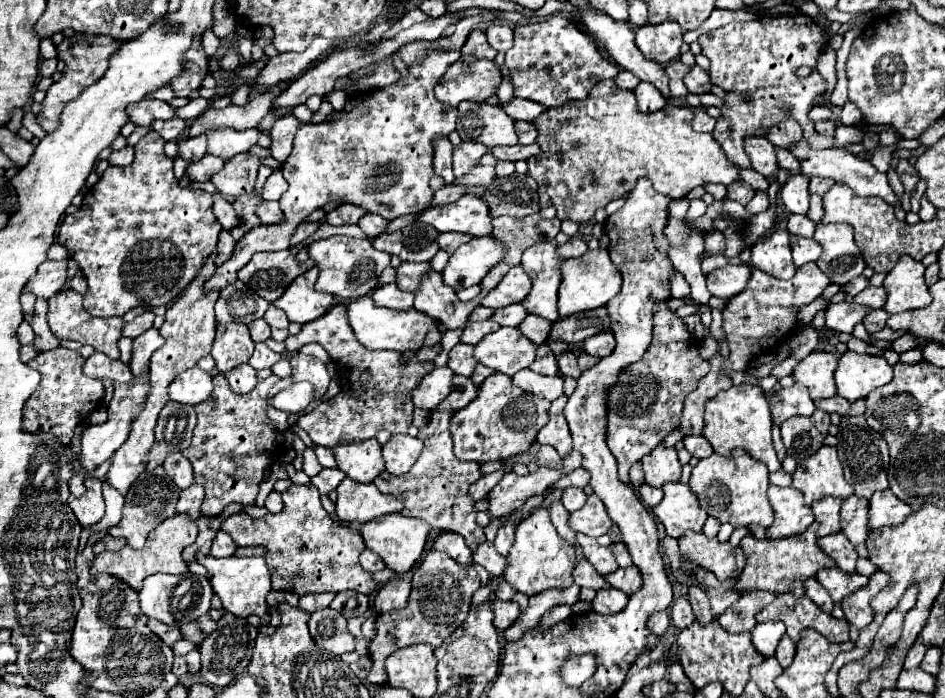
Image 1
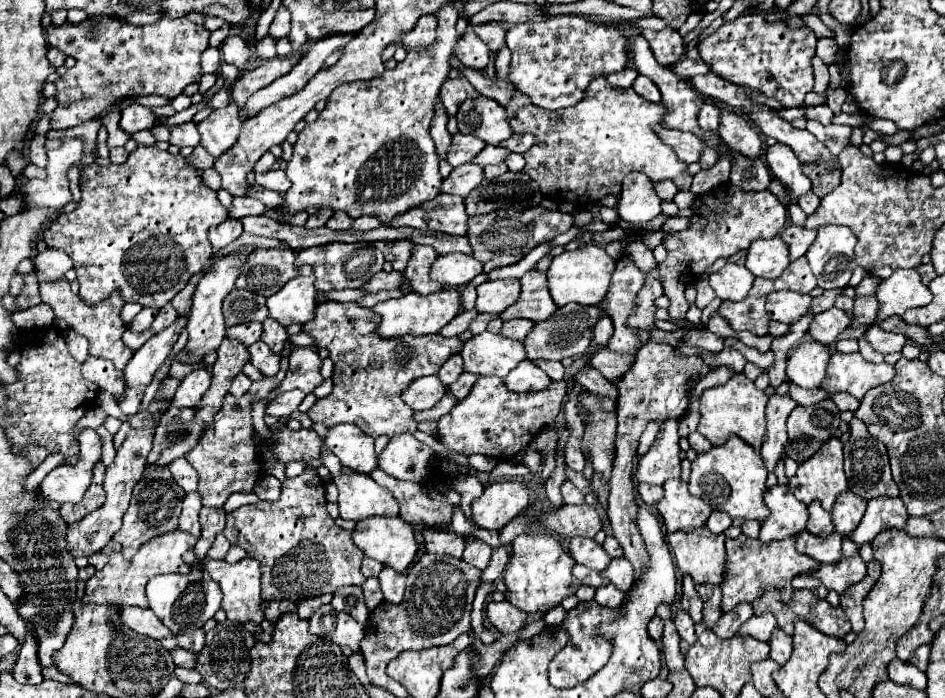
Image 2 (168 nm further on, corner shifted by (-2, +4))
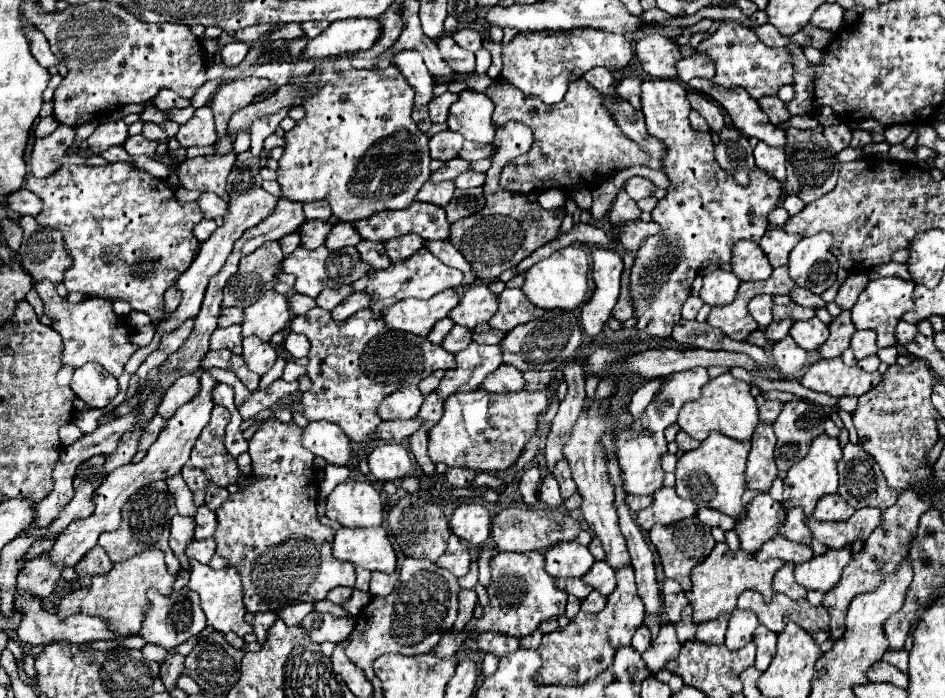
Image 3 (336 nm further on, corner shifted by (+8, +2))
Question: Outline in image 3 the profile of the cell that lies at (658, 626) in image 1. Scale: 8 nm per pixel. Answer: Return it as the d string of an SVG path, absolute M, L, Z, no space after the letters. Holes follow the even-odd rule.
M642 624L642 626L636 630L634 638L632 638L632 648L634 648L634 650L638 650L638 652L642 654L642 652L646 652L646 650L650 648L650 644L652 644L650 630L648 630L648 628Z

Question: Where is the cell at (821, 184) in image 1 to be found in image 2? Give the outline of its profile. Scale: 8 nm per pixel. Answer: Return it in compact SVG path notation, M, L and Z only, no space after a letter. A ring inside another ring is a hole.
M810 162L804 164L804 172L812 180L812 192L824 198L840 184L840 170L832 162Z

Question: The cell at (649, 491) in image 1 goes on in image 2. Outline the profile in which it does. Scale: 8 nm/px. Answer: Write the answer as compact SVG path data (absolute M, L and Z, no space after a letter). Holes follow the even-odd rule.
M638 484L638 496L640 496L640 500L644 502L644 504L648 504L648 506L652 506L652 504L656 504L662 496L664 496L664 488L662 486L650 486L650 484Z

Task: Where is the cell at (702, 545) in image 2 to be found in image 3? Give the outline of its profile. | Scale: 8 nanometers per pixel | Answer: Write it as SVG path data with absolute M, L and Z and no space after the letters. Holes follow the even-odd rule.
M696 516L692 518L686 518L686 520L680 520L672 526L654 526L650 530L650 540L652 544L656 546L658 554L660 554L660 560L662 560L662 566L664 566L664 576L666 578L674 578L676 582L680 582L680 586L684 590L690 590L692 582L690 582L690 572L692 568L696 568L714 548L714 538L710 534L710 528L704 526Z

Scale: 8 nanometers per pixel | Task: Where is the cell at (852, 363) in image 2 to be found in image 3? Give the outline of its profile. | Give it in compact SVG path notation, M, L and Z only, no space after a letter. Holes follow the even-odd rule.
M832 358L814 362L800 378L800 384L814 392L824 392L834 398L840 398L862 396L870 388L880 384L880 380L880 372L864 372L854 366L846 366L842 358Z

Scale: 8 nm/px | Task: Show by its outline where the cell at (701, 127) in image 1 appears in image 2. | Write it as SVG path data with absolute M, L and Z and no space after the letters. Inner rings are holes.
M704 104L700 114L698 114L698 124L702 130L716 130L718 128L718 118L720 116L720 108L716 104Z

